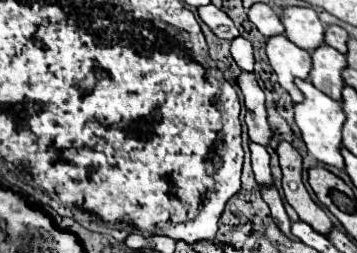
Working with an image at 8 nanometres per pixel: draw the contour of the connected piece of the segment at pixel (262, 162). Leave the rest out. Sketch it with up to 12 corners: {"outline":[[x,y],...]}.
{"outline":[[250,141],[252,169],[260,185],[272,183],[270,155]]}

